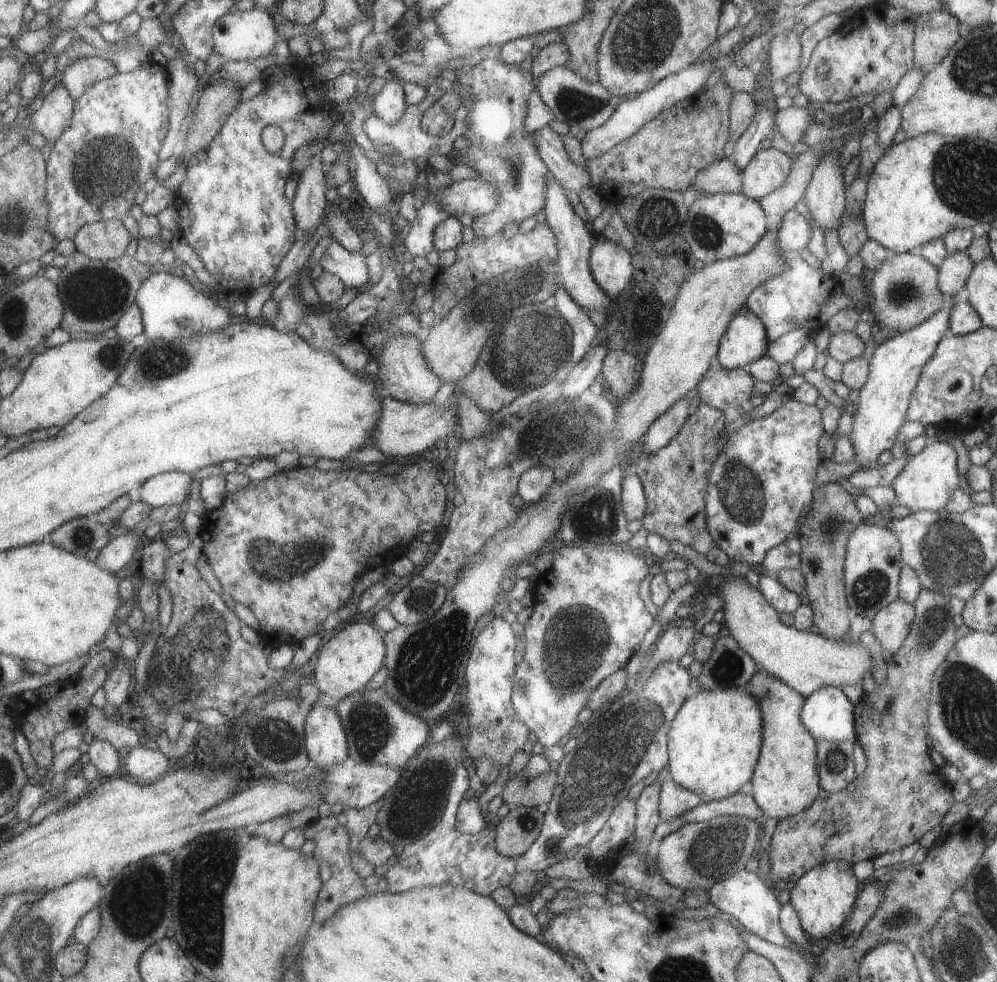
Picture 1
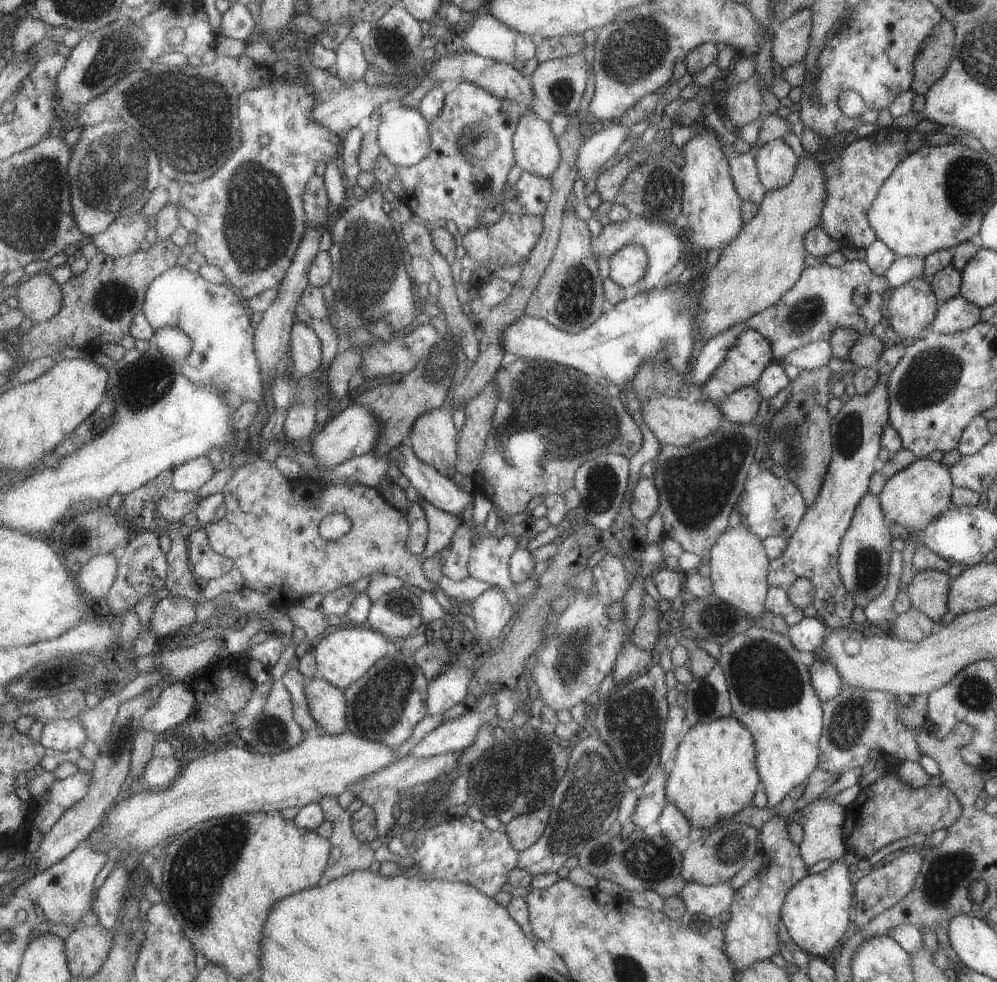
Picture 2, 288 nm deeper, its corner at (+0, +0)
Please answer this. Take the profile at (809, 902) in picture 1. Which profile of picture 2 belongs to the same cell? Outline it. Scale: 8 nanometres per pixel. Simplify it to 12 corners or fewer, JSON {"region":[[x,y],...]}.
{"region":[[843,862],[785,894],[781,920],[795,948],[823,958],[851,930]]}

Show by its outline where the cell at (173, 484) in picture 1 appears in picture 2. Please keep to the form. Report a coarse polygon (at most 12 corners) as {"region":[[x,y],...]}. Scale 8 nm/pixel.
{"region":[[197,458],[173,472],[173,490],[199,492],[219,468]]}

